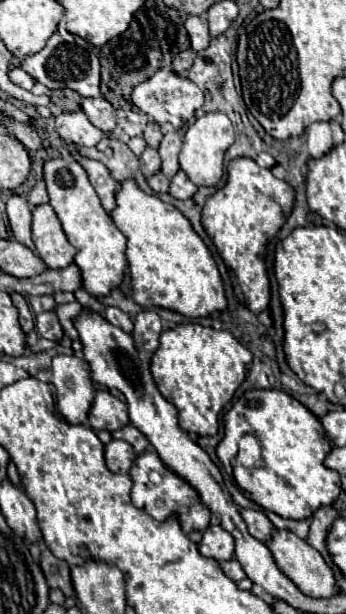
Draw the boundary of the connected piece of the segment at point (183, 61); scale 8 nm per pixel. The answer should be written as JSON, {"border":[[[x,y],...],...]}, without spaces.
{"border":[[[183,50],[173,58],[173,70],[179,76],[185,76],[187,70],[193,66],[193,62],[195,62],[195,52],[193,50]]]}

